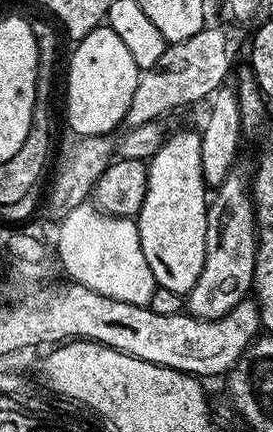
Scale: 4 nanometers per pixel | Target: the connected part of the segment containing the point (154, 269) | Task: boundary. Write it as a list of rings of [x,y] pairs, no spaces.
[[[196,130],[177,131],[166,138],[161,148],[148,160],[149,176],[147,177],[147,193],[143,197],[141,210],[135,216],[139,229],[139,241],[143,245],[143,257],[147,257],[147,265],[151,265],[151,273],[158,287],[171,289],[171,293],[188,296],[190,289],[199,281],[199,273],[205,264],[205,242],[207,241],[207,188],[203,177],[203,165],[199,161],[201,137]]]

